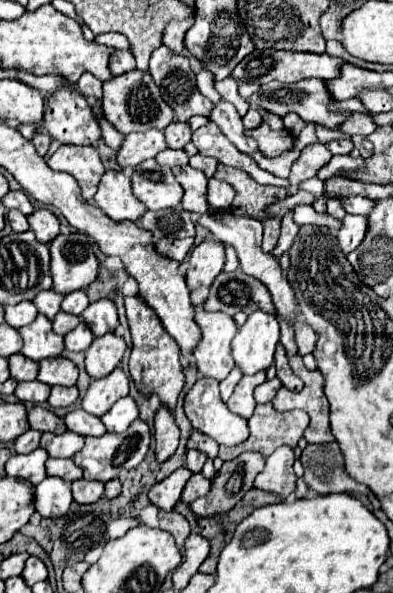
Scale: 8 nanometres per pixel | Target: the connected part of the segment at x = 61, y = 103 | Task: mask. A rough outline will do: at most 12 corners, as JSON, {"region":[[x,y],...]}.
{"region":[[67,84],[47,96],[43,128],[61,144],[101,138],[93,108]]}

